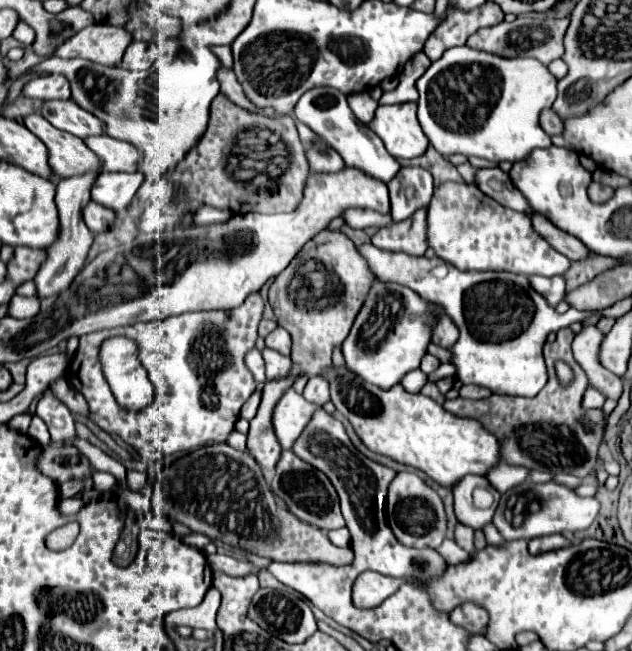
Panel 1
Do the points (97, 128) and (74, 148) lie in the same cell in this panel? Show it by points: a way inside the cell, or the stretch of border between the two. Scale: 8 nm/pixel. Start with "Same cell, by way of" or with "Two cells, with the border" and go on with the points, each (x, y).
Two cells, with the border (39, 113), (56, 126), (57, 129), (84, 139)

